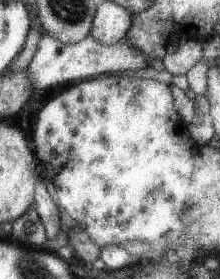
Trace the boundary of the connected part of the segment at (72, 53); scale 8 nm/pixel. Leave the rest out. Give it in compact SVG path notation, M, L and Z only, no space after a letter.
M42 26L41 29L39 47L26 68L32 84L35 85L35 90L53 88L53 86L67 87L93 77L136 71L149 66L146 56L139 49L128 45L125 39L112 45L106 45L92 36L87 36L81 42L65 44L51 36L50 30L45 31Z

